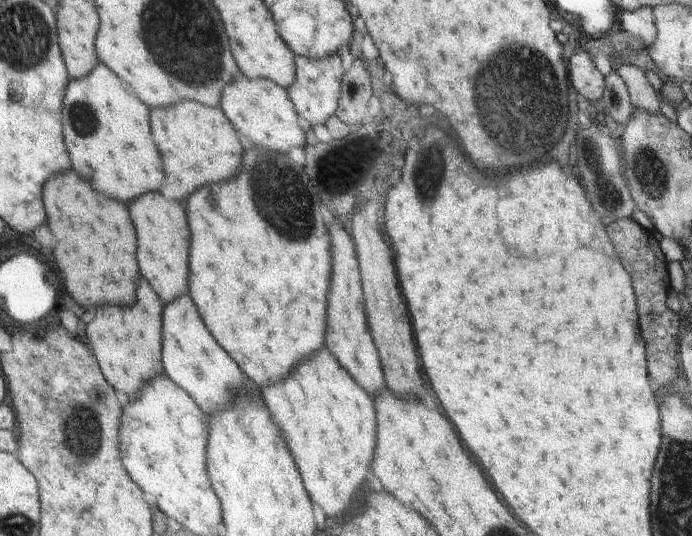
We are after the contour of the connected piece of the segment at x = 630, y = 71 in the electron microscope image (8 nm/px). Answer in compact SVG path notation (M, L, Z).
M622 65L617 73L626 83L630 102L634 109L641 109L647 113L658 115L660 111L660 102L657 92L648 81L645 72L632 65Z

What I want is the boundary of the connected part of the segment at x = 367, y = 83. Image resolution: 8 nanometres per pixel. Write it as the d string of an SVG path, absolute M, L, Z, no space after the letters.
M356 58L352 66L348 68L346 74L342 77L342 96L338 99L338 108L335 115L346 124L361 124L362 118L368 108L368 100L372 98L373 86L371 85L372 77L367 69L367 65L362 59Z

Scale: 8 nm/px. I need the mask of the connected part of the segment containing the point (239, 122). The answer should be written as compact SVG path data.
M241 73L225 88L220 107L229 120L234 120L237 133L246 136L252 146L286 154L290 148L304 146L304 132L296 122L292 98L281 85L267 78L251 79Z

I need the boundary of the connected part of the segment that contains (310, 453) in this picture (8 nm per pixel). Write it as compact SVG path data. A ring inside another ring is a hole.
M325 344L320 351L302 359L284 378L266 383L260 390L274 420L280 426L286 444L290 444L290 452L294 452L296 466L306 490L310 492L310 496L314 496L314 502L320 504L320 508L330 518L346 512L352 496L356 496L368 476L370 460L376 446L376 420L367 390L358 384Z

